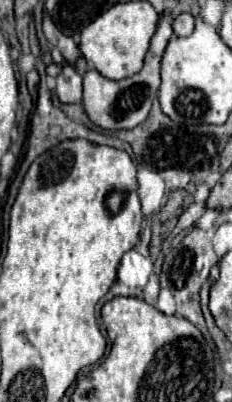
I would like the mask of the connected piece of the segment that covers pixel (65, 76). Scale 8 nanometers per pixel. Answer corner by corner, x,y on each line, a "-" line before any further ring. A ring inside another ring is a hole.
69,64
63,66
61,74
57,76
55,94
57,94
57,98
63,104
81,102
81,96
83,96
83,78
81,78
81,74
73,66
69,66

